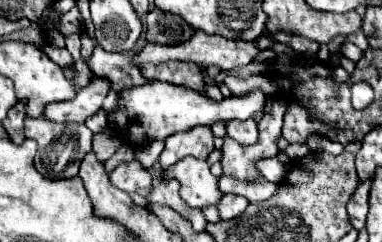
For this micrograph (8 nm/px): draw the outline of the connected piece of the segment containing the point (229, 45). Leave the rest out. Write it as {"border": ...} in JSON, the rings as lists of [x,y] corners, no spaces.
{"border":[[[196,32],[192,40],[176,46],[162,46],[162,44],[152,44],[148,42],[140,54],[134,56],[134,64],[144,64],[144,62],[170,62],[170,60],[184,60],[184,62],[194,62],[198,66],[218,66],[222,70],[232,70],[238,66],[246,66],[254,62],[256,54],[270,48],[274,44],[272,36],[260,36],[254,42],[244,42],[244,40],[226,40],[222,36],[208,36],[204,32]]]}

